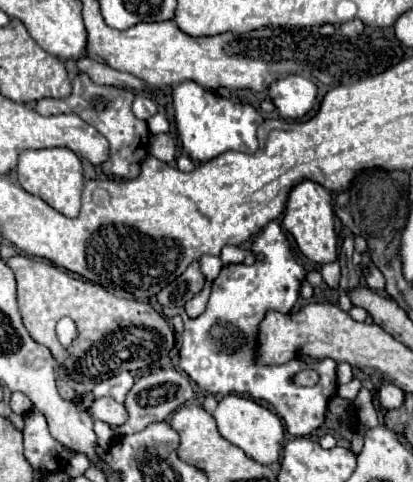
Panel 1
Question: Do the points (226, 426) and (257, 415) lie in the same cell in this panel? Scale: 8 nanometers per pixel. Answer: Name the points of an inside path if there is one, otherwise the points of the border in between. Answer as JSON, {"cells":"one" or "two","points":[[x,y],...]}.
{"cells":"one","points":[[236,405]]}

